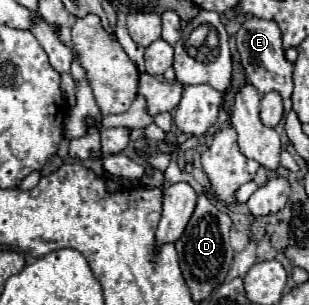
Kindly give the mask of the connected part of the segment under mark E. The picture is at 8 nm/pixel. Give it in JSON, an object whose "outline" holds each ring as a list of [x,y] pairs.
{"outline":[[[251,17],[251,19],[241,23],[241,27],[235,35],[235,41],[237,41],[239,55],[241,55],[241,65],[247,73],[247,81],[251,81],[261,93],[277,91],[283,99],[291,97],[293,65],[285,59],[285,53],[283,53],[283,47],[281,47],[281,31],[279,31],[277,23]]]}

